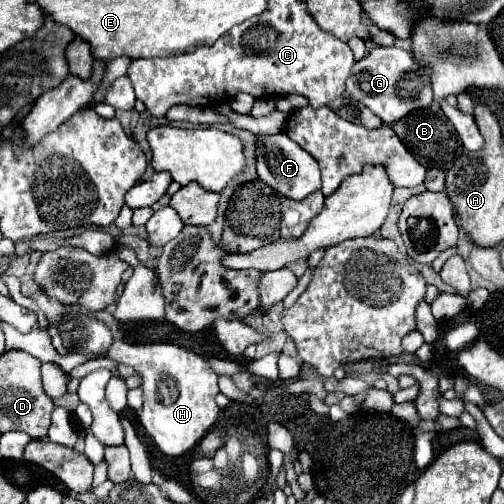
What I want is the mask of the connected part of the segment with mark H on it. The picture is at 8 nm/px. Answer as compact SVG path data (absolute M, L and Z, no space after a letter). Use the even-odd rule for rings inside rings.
M113 341L101 357L109 357L119 365L129 365L143 377L143 409L139 419L147 435L153 437L165 455L175 457L187 453L219 417L219 407L215 403L219 395L217 373L209 367L205 357L171 343L133 345L127 341Z

